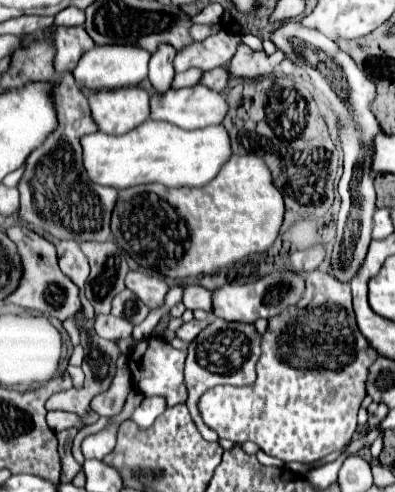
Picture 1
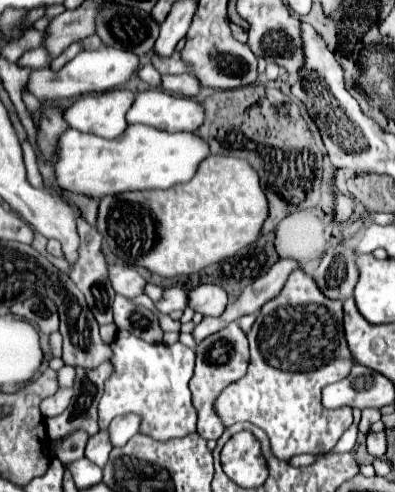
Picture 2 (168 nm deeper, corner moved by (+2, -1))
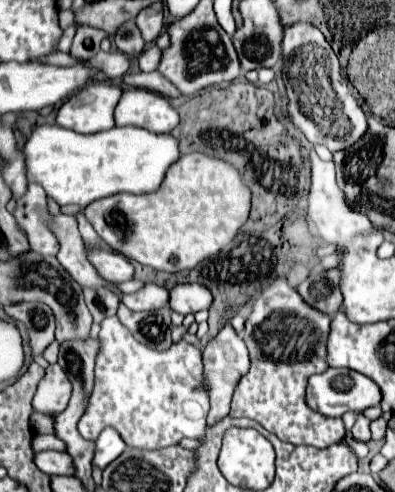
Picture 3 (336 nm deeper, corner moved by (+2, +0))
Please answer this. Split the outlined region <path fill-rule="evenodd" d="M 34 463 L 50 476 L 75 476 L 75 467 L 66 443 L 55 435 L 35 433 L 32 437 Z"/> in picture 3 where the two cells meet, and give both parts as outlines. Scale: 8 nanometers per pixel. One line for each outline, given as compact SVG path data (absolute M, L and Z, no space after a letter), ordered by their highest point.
M35 433L32 437L32 449L34 453L46 451L46 450L57 450L57 452L67 452L66 443L63 443L61 438L57 438L55 435L46 435Z
M46 450L35 453L34 463L50 476L75 476L75 467L68 451Z

